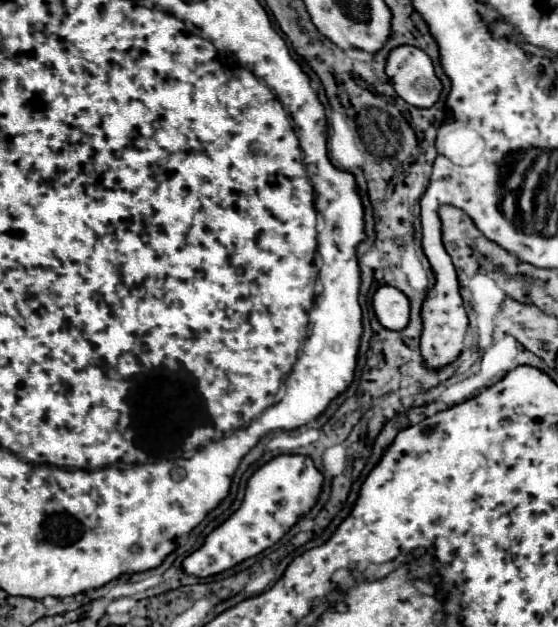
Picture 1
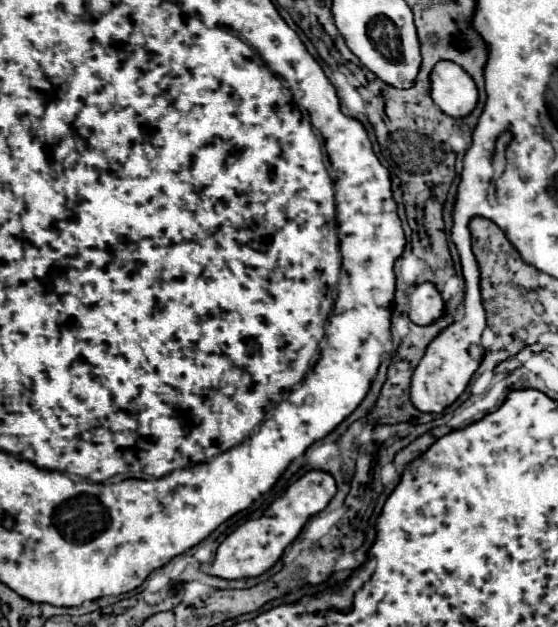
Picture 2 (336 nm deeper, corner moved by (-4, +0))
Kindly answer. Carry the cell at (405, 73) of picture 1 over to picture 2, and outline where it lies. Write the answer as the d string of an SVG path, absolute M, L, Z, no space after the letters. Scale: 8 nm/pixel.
M443 60L431 72L431 98L453 118L469 116L479 100L473 78L455 62Z

